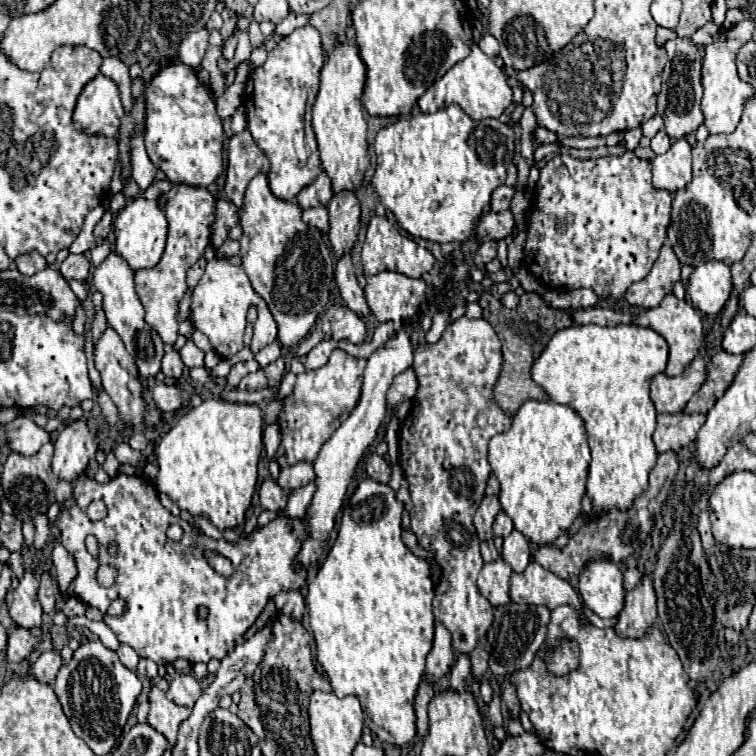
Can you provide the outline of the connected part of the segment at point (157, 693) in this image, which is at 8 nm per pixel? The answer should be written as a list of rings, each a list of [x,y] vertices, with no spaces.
[[[152,687],[150,691],[150,713],[148,713],[148,723],[162,733],[170,747],[176,745],[176,737],[178,737],[178,727],[182,721],[186,721],[190,717],[192,709],[188,707],[180,707],[172,701],[166,699],[166,693],[160,691],[158,687]]]

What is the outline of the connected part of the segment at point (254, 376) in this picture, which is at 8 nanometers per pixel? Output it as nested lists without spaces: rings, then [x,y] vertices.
[[[256,371],[256,373],[250,373],[242,379],[242,383],[248,387],[248,389],[266,389],[268,387],[268,379],[264,375],[264,371]]]

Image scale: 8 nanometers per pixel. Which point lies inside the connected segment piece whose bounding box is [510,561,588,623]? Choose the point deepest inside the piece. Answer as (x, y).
(536, 586)

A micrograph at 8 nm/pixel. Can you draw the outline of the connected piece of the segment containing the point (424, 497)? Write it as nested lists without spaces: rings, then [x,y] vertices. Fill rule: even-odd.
[[[460,317],[446,327],[442,339],[436,345],[420,345],[416,349],[412,369],[416,369],[418,391],[412,399],[412,409],[400,427],[400,465],[404,469],[414,503],[410,511],[410,527],[416,533],[420,545],[434,553],[442,569],[442,577],[435,586],[432,611],[434,617],[450,631],[456,655],[470,653],[478,639],[486,635],[494,617],[494,607],[486,597],[482,597],[476,585],[484,561],[480,557],[472,517],[484,499],[486,481],[492,473],[488,465],[488,441],[496,433],[504,433],[512,423],[512,419],[496,405],[492,397],[492,387],[498,379],[500,365],[500,341],[492,325],[484,319]]]

